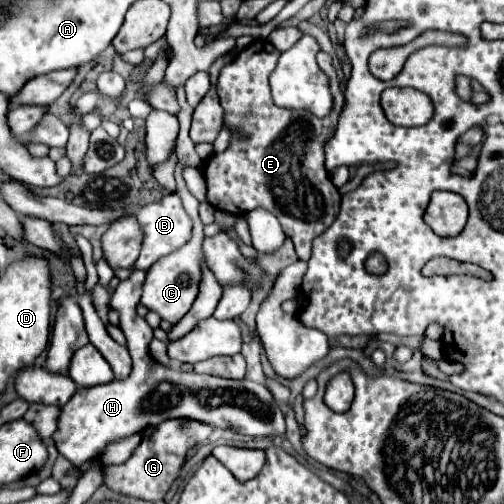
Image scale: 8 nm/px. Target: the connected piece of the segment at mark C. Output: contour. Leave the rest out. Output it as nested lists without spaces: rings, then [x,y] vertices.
[[[196,217],[194,219],[194,235],[192,239],[180,247],[178,251],[174,251],[172,255],[166,255],[162,257],[160,261],[156,261],[150,269],[148,269],[148,275],[146,275],[146,281],[144,281],[144,295],[142,295],[142,305],[146,305],[150,311],[156,311],[164,321],[168,323],[178,323],[192,307],[196,295],[198,295],[198,285],[200,285],[200,265],[202,265],[202,251],[200,251],[200,245],[202,245],[202,223],[200,219]]]

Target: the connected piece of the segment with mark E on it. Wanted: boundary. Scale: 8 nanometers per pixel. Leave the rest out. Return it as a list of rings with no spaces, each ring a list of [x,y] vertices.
[[[254,39],[248,49],[242,49],[238,57],[220,71],[216,91],[224,107],[224,123],[230,123],[230,127],[238,129],[246,139],[234,139],[224,153],[210,155],[204,163],[204,177],[208,183],[208,201],[214,209],[236,217],[258,207],[268,209],[278,217],[286,237],[294,241],[300,261],[308,261],[312,241],[332,225],[340,209],[340,193],[324,167],[324,145],[336,131],[344,95],[332,67],[332,57],[320,51],[316,61],[330,80],[334,98],[332,113],[314,117],[304,111],[274,105],[268,77],[278,57],[280,51],[268,39]]]

